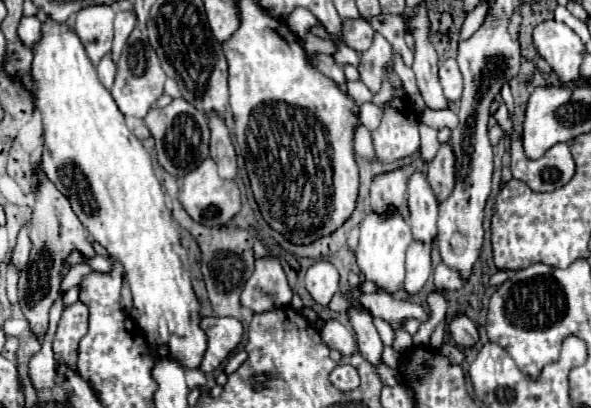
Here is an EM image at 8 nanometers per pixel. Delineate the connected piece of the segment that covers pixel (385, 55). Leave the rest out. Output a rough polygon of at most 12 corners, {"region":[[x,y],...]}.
{"region":[[377,32],[361,54],[359,76],[371,92],[379,90],[393,48]]}

